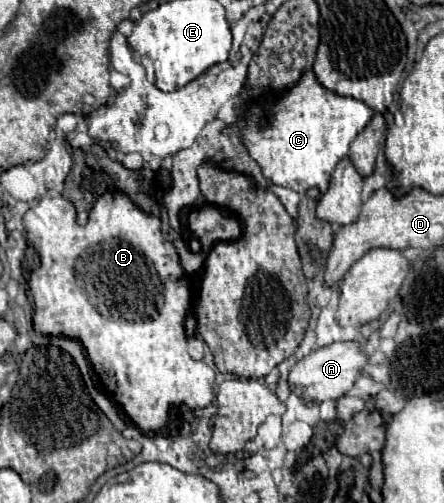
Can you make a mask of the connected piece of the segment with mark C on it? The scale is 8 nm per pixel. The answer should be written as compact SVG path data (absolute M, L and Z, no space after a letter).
M307 71L281 95L269 93L235 105L235 115L243 145L269 183L289 187L297 193L305 193L311 187L325 193L333 169L347 155L349 143L369 123L373 111L363 101L327 91L315 79L315 73Z

